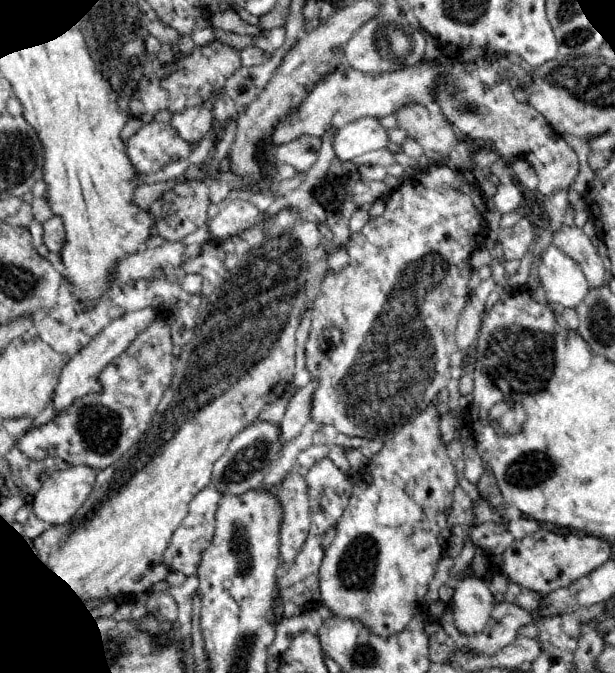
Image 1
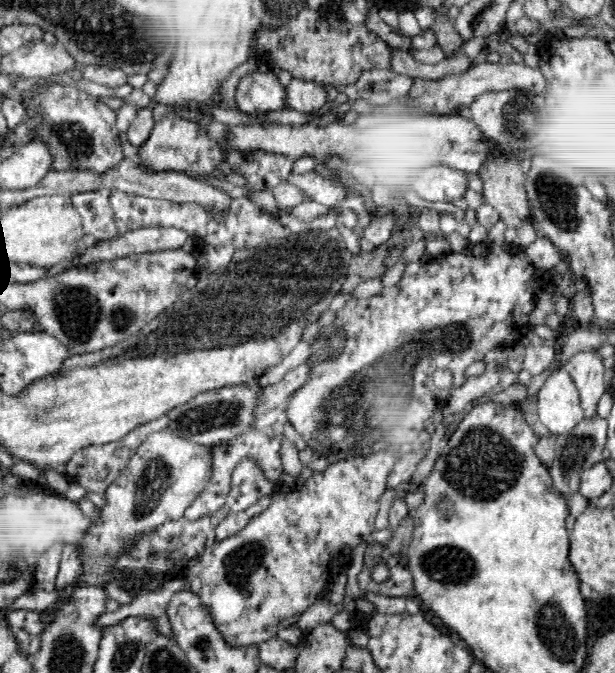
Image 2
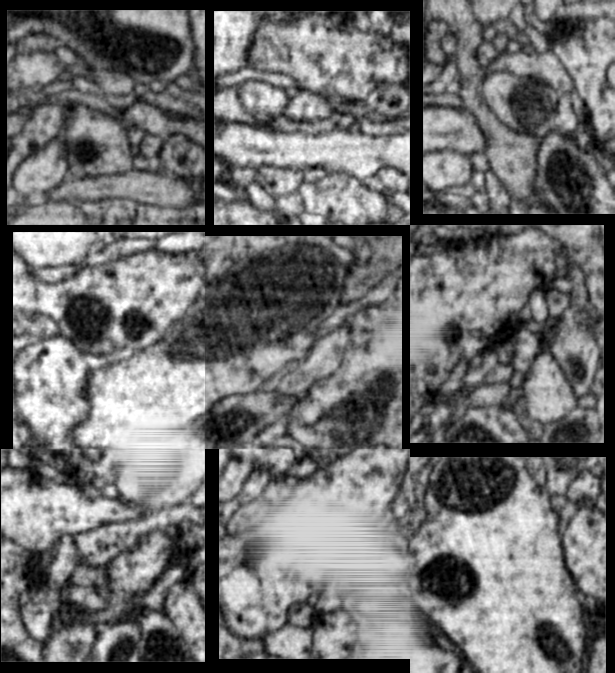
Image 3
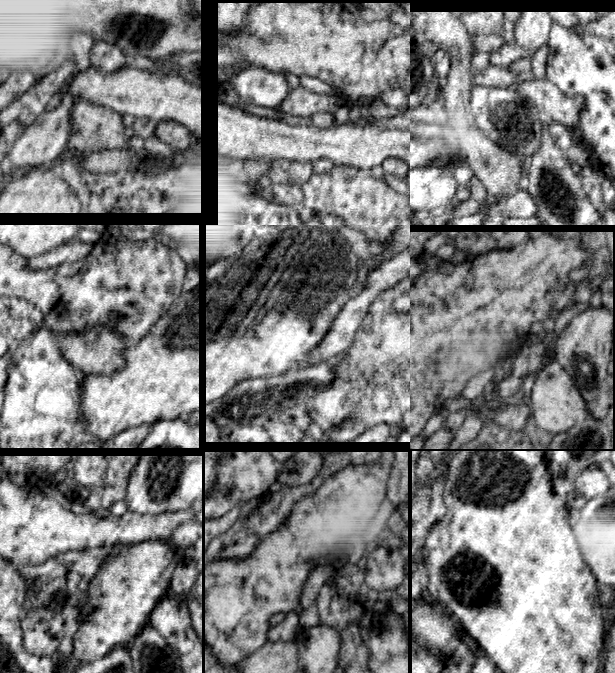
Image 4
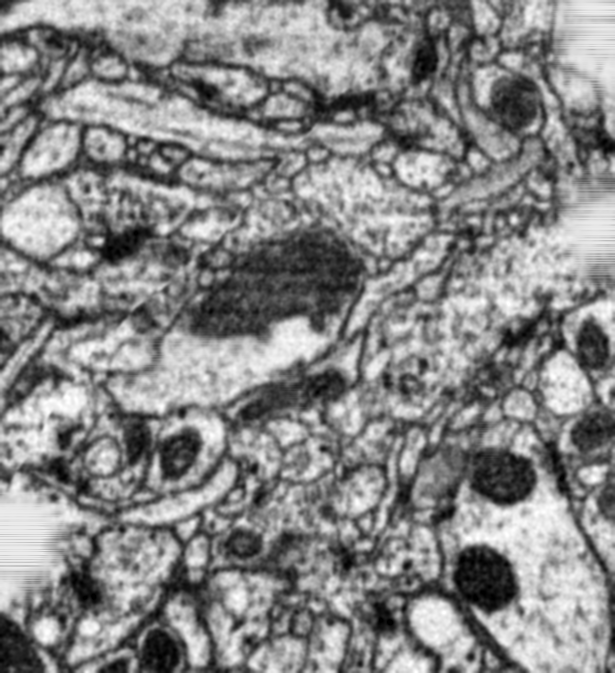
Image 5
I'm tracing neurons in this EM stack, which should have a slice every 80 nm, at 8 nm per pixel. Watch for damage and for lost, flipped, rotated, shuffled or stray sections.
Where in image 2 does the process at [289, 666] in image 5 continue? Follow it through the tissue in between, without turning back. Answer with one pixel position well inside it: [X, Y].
[278, 654]

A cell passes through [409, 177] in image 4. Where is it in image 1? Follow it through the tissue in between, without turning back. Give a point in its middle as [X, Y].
[351, 141]

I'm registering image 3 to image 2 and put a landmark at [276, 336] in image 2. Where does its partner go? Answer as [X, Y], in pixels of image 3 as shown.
[268, 347]

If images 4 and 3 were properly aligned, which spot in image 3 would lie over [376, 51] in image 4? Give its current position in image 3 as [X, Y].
[371, 59]

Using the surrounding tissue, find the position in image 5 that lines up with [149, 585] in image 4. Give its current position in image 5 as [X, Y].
[157, 572]

